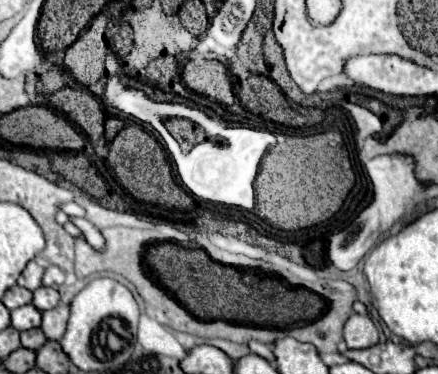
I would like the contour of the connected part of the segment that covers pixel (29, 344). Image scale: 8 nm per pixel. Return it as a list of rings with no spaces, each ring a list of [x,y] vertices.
[[[33,328],[33,330],[25,330],[25,332],[21,332],[21,346],[23,346],[23,348],[37,350],[37,348],[41,348],[45,342],[47,342],[47,338],[43,336],[43,332],[41,332],[39,328]]]

